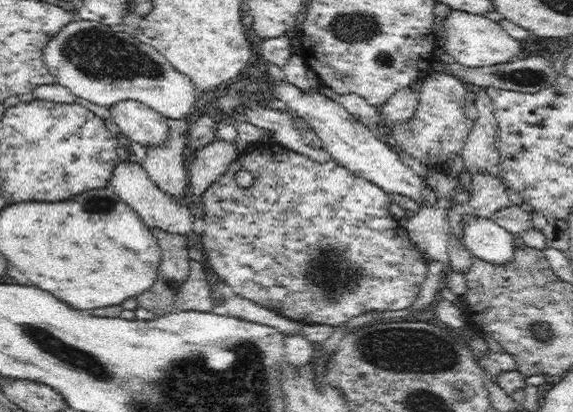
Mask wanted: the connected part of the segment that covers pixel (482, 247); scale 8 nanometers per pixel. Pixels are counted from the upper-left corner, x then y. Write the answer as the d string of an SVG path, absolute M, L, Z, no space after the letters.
M465 215L462 243L474 255L487 263L507 265L515 255L514 235L491 218Z

